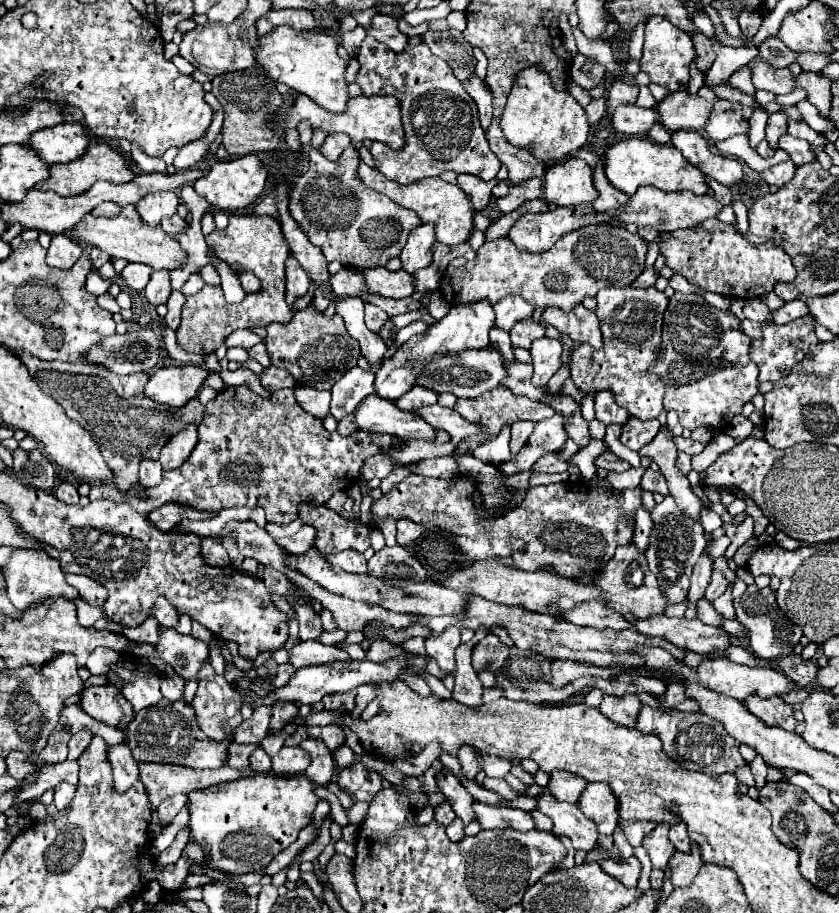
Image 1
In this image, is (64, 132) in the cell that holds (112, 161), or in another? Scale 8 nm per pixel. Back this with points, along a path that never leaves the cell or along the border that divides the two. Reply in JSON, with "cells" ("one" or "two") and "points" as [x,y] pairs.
{"cells":"two","points":[[49,166],[57,163],[73,162],[73,159],[81,158],[81,155],[85,154],[85,151],[88,150],[88,146],[91,144]]}

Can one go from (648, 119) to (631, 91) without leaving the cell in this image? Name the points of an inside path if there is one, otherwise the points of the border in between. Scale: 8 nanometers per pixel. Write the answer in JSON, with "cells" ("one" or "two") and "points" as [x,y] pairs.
{"cells":"two","points":[[609,124],[612,121],[614,110],[617,107],[622,106],[622,104],[635,104]]}

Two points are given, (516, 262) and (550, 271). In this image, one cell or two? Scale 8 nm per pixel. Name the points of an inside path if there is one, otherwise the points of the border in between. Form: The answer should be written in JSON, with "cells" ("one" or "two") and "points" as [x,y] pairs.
{"cells":"one","points":[[537,271]]}

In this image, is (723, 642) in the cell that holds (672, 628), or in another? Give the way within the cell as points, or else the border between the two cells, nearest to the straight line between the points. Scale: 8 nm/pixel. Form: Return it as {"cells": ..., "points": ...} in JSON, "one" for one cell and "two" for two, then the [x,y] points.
{"cells":"one","points":[[692,640]]}

